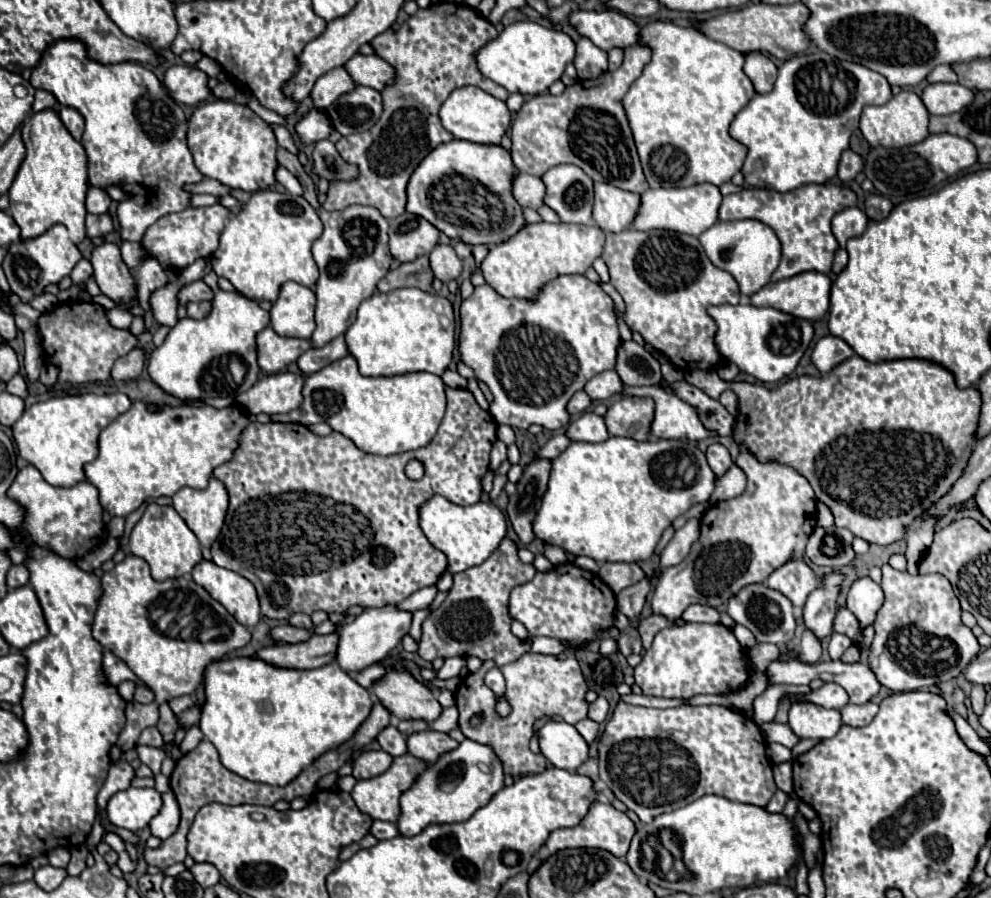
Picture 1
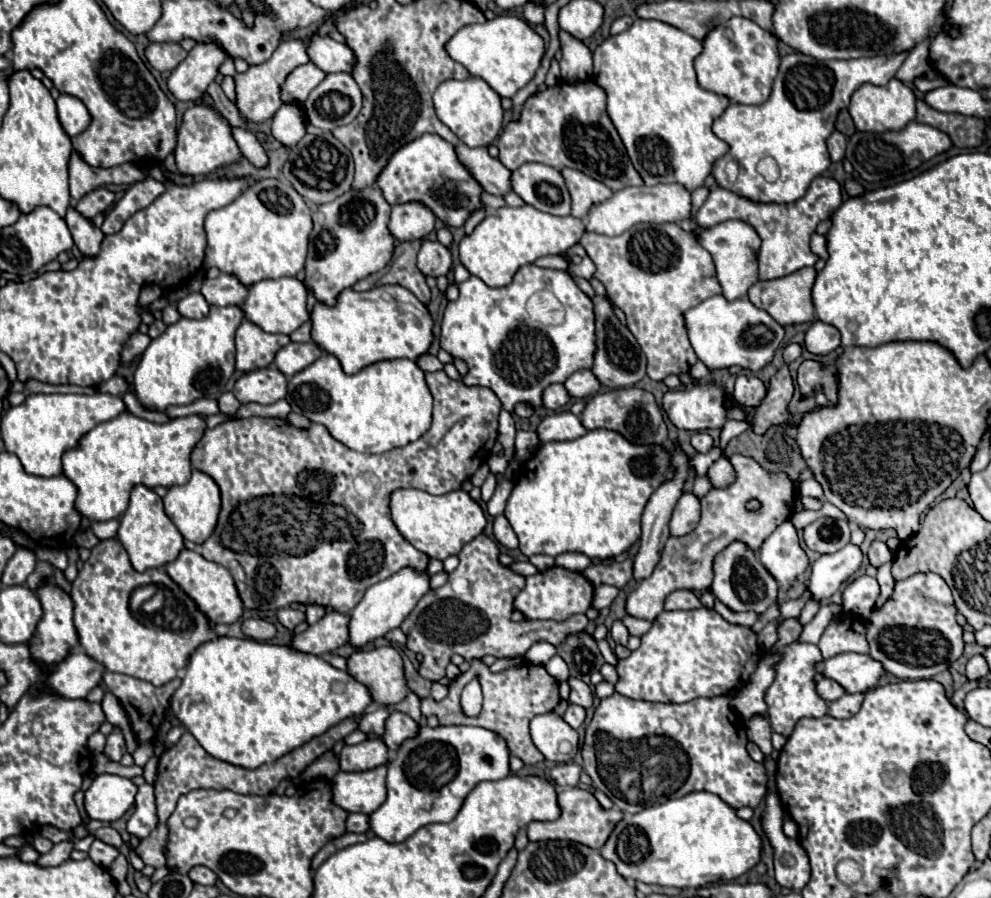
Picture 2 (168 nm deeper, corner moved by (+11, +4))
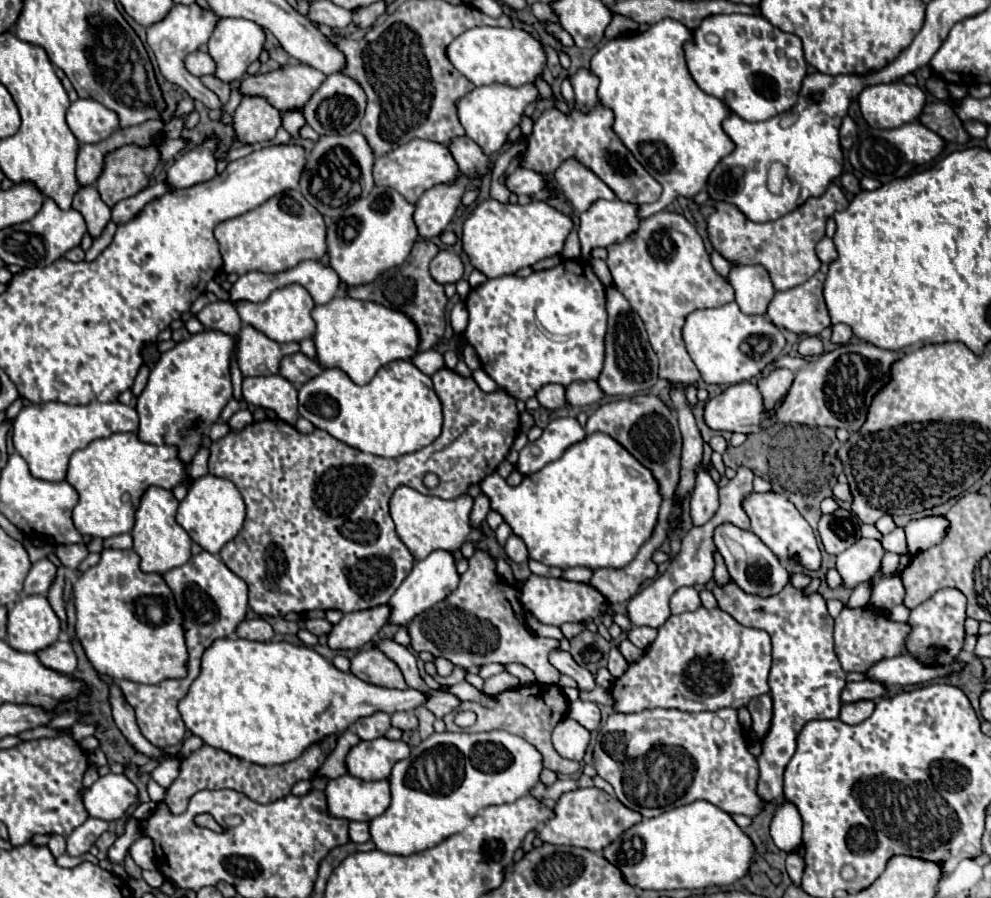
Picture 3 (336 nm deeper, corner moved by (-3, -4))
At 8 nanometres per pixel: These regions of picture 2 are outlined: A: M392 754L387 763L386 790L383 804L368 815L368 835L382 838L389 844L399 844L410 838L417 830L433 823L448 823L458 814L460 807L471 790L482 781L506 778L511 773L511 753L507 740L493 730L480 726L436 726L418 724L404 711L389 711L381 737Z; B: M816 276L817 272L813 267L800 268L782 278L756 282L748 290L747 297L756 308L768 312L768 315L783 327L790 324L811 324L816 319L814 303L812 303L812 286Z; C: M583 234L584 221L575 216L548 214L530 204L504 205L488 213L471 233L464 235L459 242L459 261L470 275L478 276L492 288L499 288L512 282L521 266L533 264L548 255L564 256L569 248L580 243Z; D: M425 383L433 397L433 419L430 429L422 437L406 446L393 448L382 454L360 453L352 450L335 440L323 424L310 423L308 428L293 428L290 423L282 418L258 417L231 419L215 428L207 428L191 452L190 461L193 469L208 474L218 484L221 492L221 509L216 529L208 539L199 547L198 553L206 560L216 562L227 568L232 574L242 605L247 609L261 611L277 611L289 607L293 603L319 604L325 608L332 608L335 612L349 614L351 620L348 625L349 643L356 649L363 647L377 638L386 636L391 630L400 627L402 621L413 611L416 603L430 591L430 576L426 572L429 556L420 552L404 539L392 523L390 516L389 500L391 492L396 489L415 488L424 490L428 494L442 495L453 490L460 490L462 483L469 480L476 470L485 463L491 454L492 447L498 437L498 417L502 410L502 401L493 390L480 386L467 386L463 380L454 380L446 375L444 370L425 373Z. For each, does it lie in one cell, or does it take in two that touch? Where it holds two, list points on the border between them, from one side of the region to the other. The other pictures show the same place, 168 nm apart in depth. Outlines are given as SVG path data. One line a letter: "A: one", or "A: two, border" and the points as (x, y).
A: two, border (419, 725), (417, 732), (413, 736), (409, 736), (393, 754)
B: one
C: one
D: two, border (425, 569), (416, 568), (410, 564), (405, 565), (384, 579), (374, 583), (349, 613)

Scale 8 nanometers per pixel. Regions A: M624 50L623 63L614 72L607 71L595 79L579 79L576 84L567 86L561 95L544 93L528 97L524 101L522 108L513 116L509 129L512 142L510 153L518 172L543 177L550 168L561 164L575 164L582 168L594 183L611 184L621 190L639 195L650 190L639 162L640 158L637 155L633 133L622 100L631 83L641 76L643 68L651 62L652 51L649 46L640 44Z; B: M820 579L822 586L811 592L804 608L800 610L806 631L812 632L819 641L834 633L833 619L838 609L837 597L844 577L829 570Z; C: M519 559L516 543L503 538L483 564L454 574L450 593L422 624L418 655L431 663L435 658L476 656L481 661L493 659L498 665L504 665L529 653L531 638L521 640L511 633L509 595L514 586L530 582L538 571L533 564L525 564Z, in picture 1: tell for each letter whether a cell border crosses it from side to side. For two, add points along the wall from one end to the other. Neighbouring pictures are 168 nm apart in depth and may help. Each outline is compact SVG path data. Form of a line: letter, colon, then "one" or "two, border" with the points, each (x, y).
A: one
B: one
C: one

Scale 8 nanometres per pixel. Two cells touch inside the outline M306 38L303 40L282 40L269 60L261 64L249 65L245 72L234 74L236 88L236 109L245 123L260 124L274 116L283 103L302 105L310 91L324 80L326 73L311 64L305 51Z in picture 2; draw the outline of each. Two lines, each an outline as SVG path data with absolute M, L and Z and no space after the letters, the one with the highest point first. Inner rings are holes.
M306 38L303 40L282 40L276 50L269 57L269 60L261 61L261 64L249 65L245 72L234 74L236 88L236 109L241 119L245 123L260 124L266 122L274 116L278 108L282 106L280 98L280 87L284 84L285 77L292 72L294 68L310 62L308 54L305 51Z
M308 62L294 68L285 77L284 84L280 87L280 98L282 103L294 103L302 105L308 98L310 91L324 80L326 73L320 71L316 65Z

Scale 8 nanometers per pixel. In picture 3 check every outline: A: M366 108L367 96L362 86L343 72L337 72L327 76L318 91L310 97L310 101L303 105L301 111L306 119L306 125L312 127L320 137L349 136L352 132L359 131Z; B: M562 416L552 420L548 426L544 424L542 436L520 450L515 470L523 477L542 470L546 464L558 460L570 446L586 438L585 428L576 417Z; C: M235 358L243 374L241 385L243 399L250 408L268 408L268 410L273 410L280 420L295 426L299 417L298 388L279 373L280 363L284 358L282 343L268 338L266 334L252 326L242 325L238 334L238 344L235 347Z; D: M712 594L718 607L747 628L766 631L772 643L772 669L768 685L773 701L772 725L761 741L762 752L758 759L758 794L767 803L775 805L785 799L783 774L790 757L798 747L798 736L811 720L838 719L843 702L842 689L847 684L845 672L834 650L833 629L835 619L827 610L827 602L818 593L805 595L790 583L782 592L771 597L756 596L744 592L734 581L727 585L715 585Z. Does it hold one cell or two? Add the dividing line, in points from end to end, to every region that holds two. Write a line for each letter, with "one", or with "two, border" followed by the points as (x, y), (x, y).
A: one
B: one
C: two, border (278, 373), (260, 375), (243, 377)
D: one

